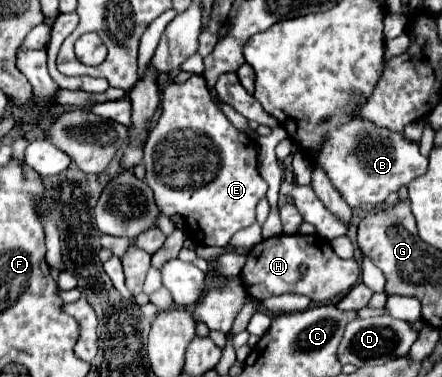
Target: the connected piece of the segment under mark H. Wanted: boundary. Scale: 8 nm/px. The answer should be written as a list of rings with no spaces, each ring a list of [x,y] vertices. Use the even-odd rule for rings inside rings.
[[[278,235],[264,239],[250,249],[242,269],[244,273],[240,273],[240,279],[254,301],[264,301],[284,293],[300,293],[308,295],[316,303],[324,303],[328,299],[346,295],[360,277],[360,265],[354,259],[340,259],[332,251],[330,241],[320,235]],[[300,265],[306,265],[302,275]]]

